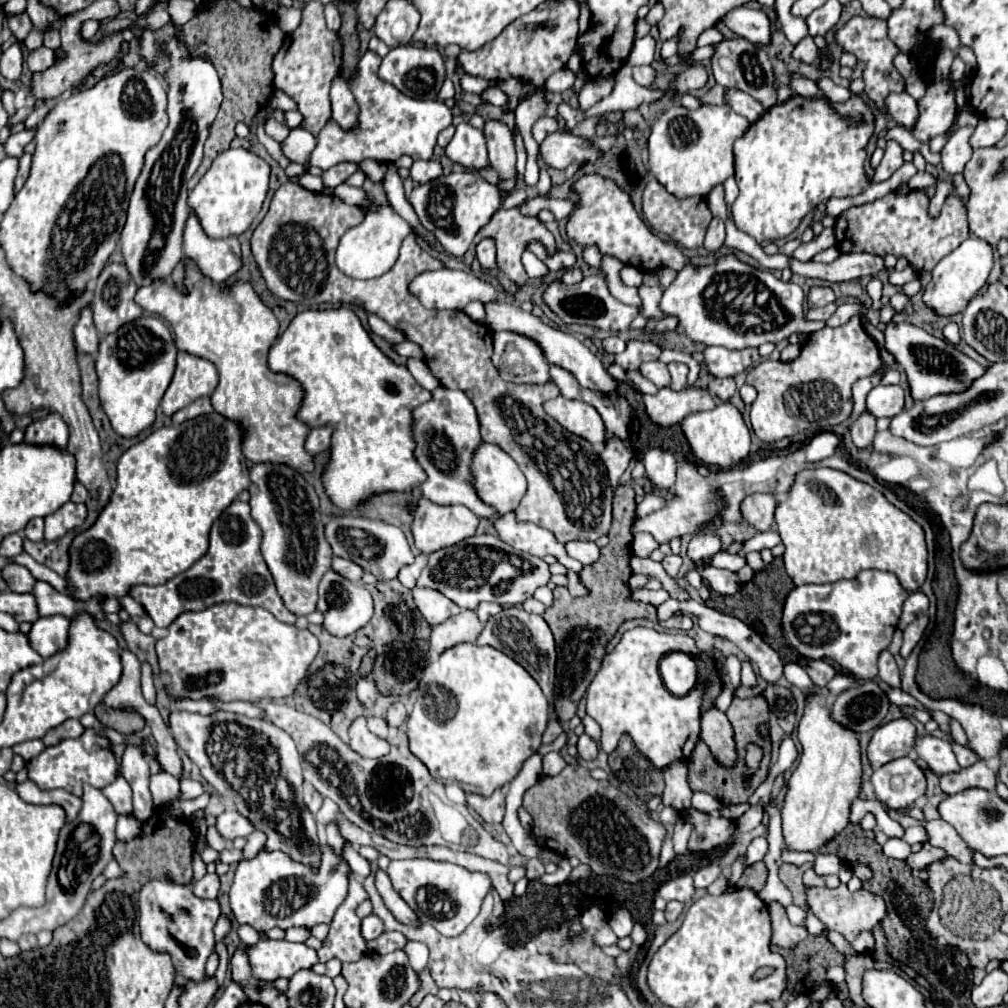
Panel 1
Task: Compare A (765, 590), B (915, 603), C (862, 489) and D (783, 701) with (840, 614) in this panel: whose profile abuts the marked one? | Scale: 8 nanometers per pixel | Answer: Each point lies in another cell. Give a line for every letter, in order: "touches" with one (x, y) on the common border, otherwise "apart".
A: touches (781, 625)
B: touches (901, 610)
C: touches (856, 576)
D: apart

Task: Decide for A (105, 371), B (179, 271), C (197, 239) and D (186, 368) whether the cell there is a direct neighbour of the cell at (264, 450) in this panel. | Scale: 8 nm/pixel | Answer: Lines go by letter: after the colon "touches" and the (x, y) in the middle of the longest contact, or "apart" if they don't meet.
A: touches (167, 325)
B: touches (183, 282)
C: touches (203, 274)
D: touches (207, 360)

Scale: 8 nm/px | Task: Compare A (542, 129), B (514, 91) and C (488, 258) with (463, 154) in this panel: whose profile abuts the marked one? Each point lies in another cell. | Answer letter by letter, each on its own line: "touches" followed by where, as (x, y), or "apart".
A: apart
B: apart
C: apart

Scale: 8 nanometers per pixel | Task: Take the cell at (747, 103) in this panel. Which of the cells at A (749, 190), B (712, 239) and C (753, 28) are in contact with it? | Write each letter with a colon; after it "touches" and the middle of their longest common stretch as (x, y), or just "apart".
A: touches (759, 117)
B: apart
C: apart

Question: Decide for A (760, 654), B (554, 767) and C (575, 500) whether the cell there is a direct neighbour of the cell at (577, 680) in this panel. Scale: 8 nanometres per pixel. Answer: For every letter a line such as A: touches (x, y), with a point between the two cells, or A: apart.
A: touches (663, 620)
B: apart
C: touches (610, 524)

